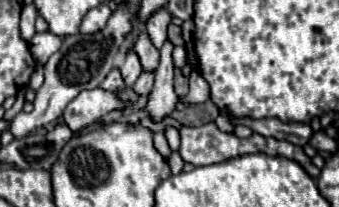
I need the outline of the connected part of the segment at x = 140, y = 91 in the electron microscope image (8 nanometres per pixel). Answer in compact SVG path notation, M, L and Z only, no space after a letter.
M142 72L140 78L138 78L136 84L134 84L134 92L136 92L138 96L148 96L150 90L152 90L152 84L154 84L154 74Z

